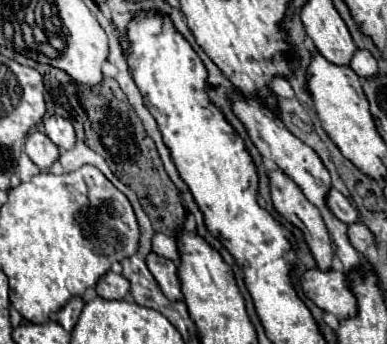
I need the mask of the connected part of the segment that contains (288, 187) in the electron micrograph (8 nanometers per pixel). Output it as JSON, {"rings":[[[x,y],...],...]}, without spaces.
{"rings":[[[279,169],[275,171],[269,171],[269,179],[271,179],[271,199],[273,199],[273,205],[275,209],[287,219],[291,221],[295,227],[299,227],[305,235],[305,241],[319,265],[321,271],[329,271],[331,269],[331,261],[333,261],[333,255],[335,255],[335,249],[333,249],[333,241],[331,241],[331,235],[323,223],[323,217],[319,213],[319,209],[301,193],[301,189],[297,189],[297,185],[293,181],[289,181],[289,177],[285,177],[285,173],[281,173]]]}

